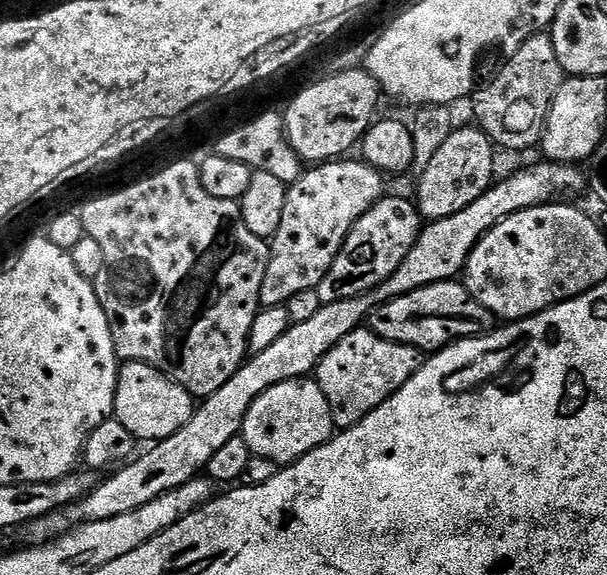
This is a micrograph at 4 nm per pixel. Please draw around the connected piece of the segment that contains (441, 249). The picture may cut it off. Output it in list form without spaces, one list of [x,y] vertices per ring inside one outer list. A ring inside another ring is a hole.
[[[545,159],[539,160],[539,162],[539,165],[534,165],[531,169],[522,169],[519,173],[514,173],[511,177],[504,178],[503,181],[502,178],[495,180],[490,189],[484,191],[484,195],[480,195],[480,199],[476,199],[476,203],[464,207],[464,211],[456,211],[456,215],[448,215],[448,219],[440,219],[439,221],[423,224],[422,232],[418,234],[412,251],[408,251],[408,255],[404,255],[404,263],[400,263],[400,267],[396,267],[396,271],[392,273],[388,280],[380,282],[375,289],[370,289],[367,293],[361,293],[358,297],[344,299],[336,303],[328,303],[327,305],[323,304],[320,307],[320,311],[316,311],[316,315],[312,315],[312,319],[307,319],[304,323],[291,324],[289,331],[284,335],[280,335],[280,339],[276,339],[276,343],[271,343],[266,350],[253,354],[253,356],[245,360],[236,373],[218,391],[205,398],[195,408],[189,423],[184,427],[180,427],[180,431],[176,431],[176,435],[168,435],[168,439],[151,444],[147,448],[150,450],[142,458],[139,456],[137,459],[115,468],[107,476],[111,477],[107,481],[106,478],[99,480],[96,488],[83,501],[78,501],[75,505],[69,505],[63,512],[49,513],[40,519],[31,521],[24,529],[27,539],[30,540],[27,542],[31,546],[36,546],[45,545],[48,541],[57,541],[59,537],[70,532],[72,527],[77,527],[87,521],[112,519],[116,515],[124,515],[128,511],[136,511],[136,507],[144,507],[144,503],[152,503],[152,499],[156,499],[160,495],[164,495],[168,491],[188,483],[205,470],[208,459],[212,459],[212,455],[216,455],[216,451],[220,451],[220,447],[224,447],[224,443],[228,443],[228,439],[241,434],[242,424],[246,418],[248,407],[252,407],[252,403],[256,403],[256,399],[260,399],[260,395],[264,395],[264,391],[268,391],[268,387],[272,387],[276,383],[295,381],[297,377],[309,378],[317,370],[319,363],[324,359],[324,355],[328,355],[328,351],[332,351],[332,347],[336,347],[336,343],[340,343],[340,339],[344,339],[344,335],[363,328],[364,322],[383,301],[391,301],[393,297],[408,295],[412,291],[416,291],[420,287],[428,287],[432,283],[455,280],[465,270],[468,255],[472,255],[476,243],[480,243],[480,239],[484,235],[488,235],[488,231],[492,231],[492,227],[496,227],[501,221],[516,215],[520,211],[528,211],[537,205],[548,205],[557,202],[559,199],[565,198],[562,197],[565,193],[578,193],[585,185],[587,188],[588,177],[586,181],[585,175],[578,170],[581,168],[577,164],[547,161]]]

